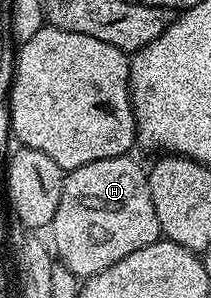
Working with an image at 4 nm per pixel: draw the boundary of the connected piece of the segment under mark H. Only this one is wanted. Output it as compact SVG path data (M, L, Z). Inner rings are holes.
M115 156L107 160L91 160L91 164L68 171L51 233L51 246L59 262L81 280L111 268L111 264L119 264L123 256L131 256L131 252L139 252L139 248L147 248L147 244L158 241L162 237L161 225L159 216L155 216L155 204L151 200L149 180L143 166L141 170L133 156Z

